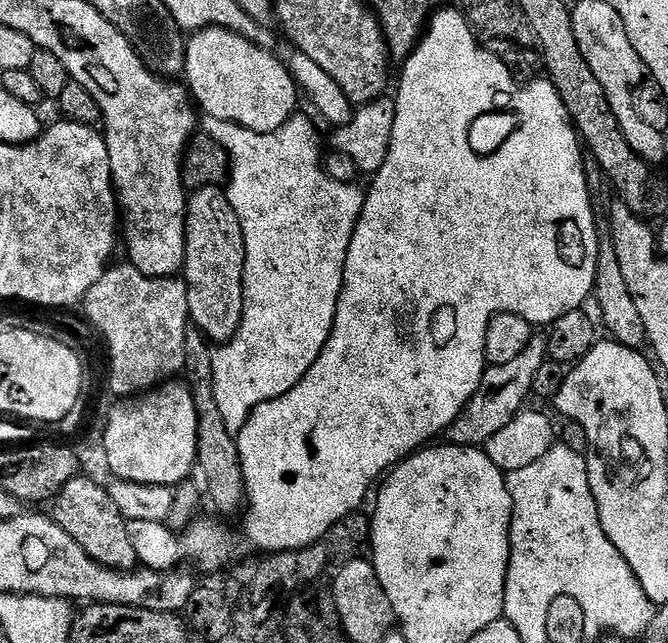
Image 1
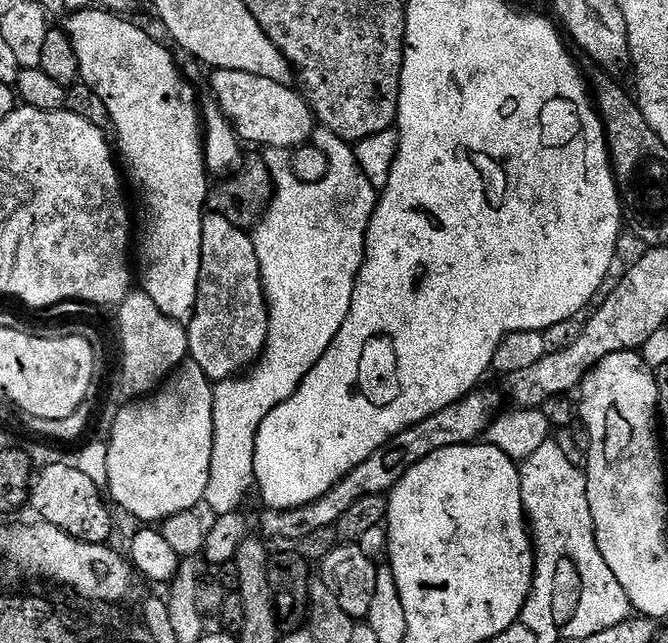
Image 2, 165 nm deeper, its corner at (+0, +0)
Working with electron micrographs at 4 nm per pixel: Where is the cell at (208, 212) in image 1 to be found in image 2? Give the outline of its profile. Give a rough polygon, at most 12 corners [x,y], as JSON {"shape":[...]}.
{"shape":[[202,222],[188,354],[209,381],[260,359],[268,302],[251,235]]}

